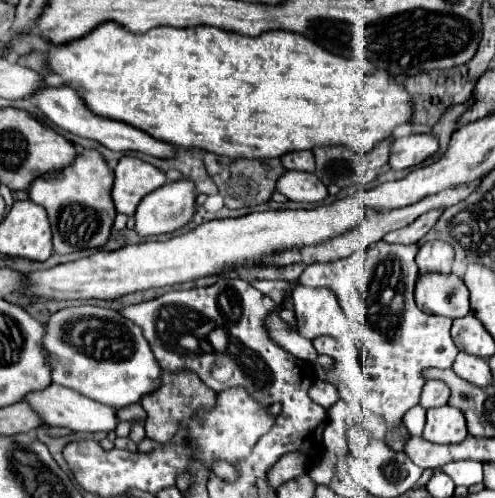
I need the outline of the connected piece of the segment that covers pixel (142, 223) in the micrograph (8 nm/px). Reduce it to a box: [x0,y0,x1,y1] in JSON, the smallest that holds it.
[135,178,195,236]

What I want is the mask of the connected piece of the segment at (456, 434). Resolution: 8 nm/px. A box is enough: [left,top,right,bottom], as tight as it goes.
[423,404,467,444]

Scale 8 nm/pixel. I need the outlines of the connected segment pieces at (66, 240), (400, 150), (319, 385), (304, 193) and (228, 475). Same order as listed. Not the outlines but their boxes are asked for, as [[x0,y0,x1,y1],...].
[[29,150,117,254],[389,134,437,170],[309,380,339,408],[277,172,327,202],[215,462,239,480]]

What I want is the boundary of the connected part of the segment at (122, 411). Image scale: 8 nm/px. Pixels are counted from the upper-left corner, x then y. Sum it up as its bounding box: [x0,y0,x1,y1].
[117,404,145,422]

